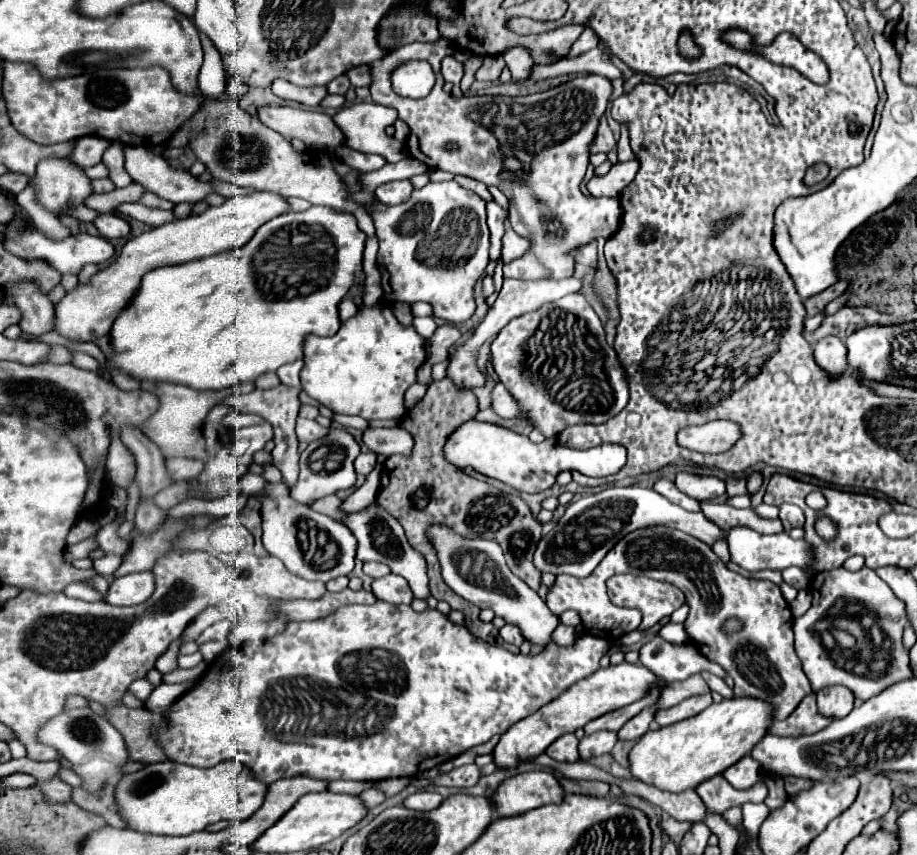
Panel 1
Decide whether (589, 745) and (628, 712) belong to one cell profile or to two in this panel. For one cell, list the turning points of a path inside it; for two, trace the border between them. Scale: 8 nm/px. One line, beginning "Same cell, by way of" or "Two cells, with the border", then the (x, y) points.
Two cells, with the border (586, 735), (591, 735), (592, 733), (597, 733), (598, 731), (603, 730), (618, 732)

